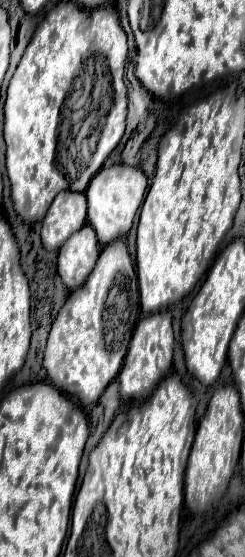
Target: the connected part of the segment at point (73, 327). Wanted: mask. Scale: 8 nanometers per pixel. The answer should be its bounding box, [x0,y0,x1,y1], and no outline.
[44,238,132,406]

